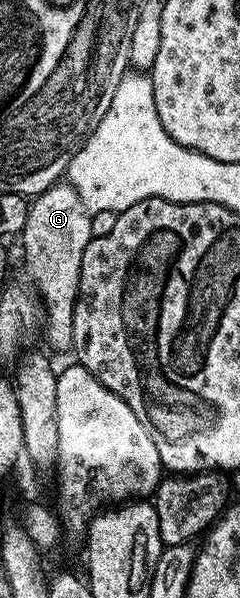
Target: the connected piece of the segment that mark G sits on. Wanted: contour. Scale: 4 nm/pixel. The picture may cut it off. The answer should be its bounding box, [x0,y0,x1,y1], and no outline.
[19,182,94,353]

